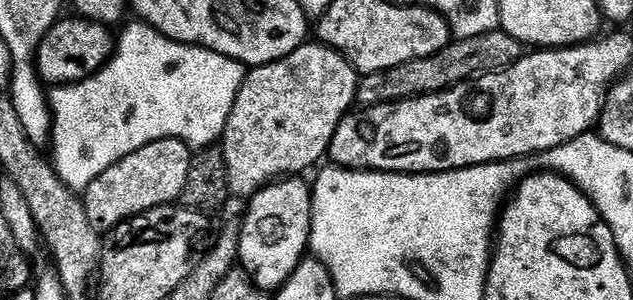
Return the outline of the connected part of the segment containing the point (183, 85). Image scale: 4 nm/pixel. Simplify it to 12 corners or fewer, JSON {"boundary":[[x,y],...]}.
{"boundary":[[140,19],[56,86],[51,160],[74,191],[159,139],[212,146],[240,61]]}

